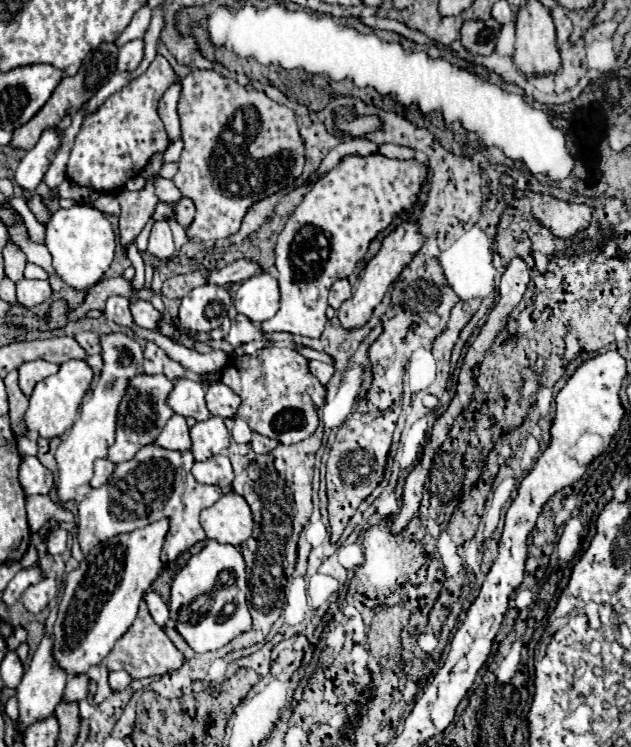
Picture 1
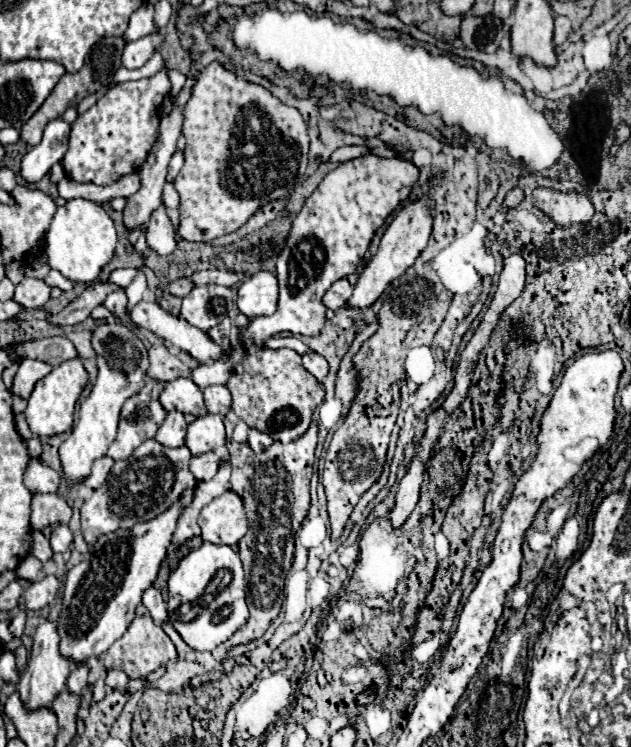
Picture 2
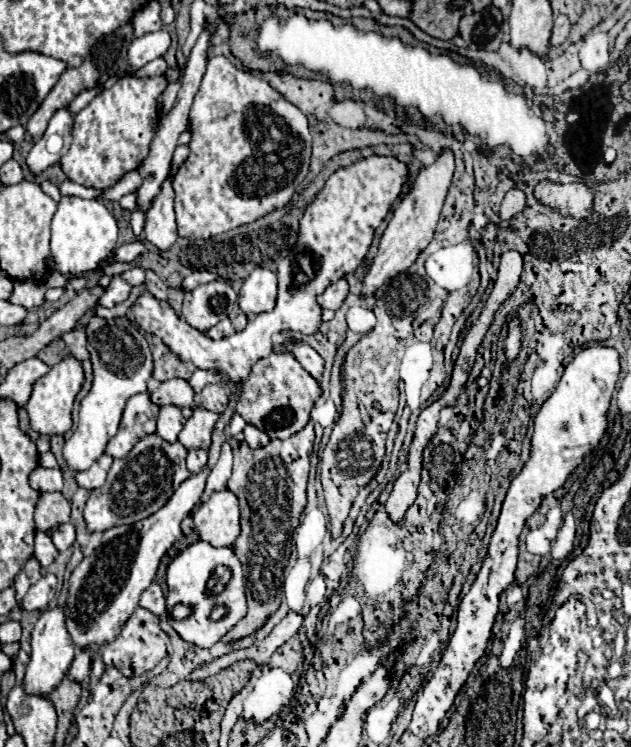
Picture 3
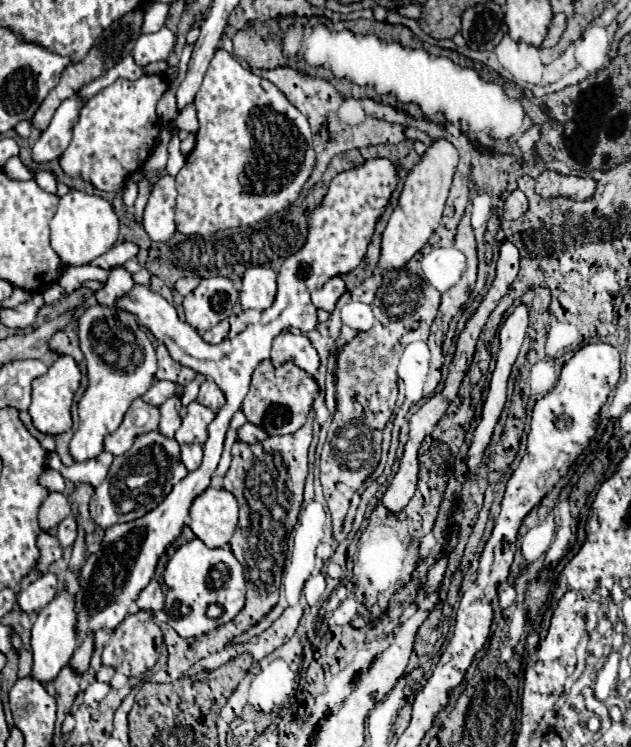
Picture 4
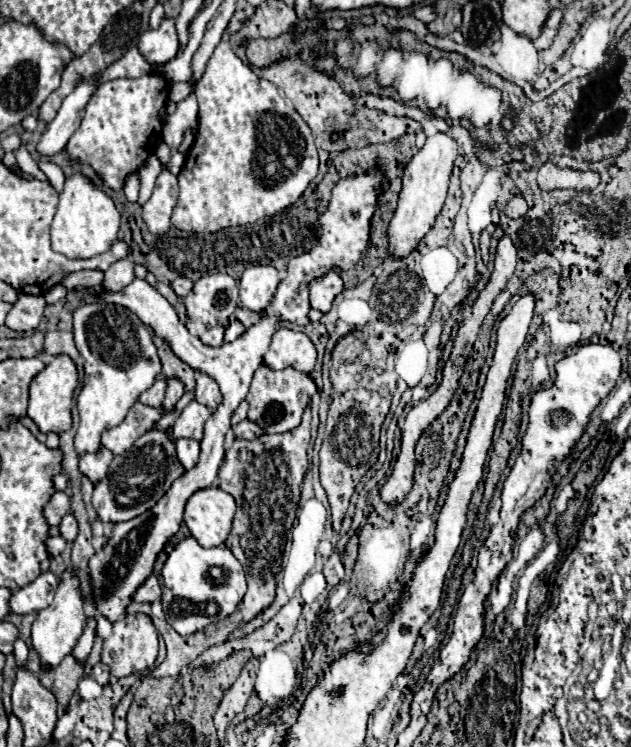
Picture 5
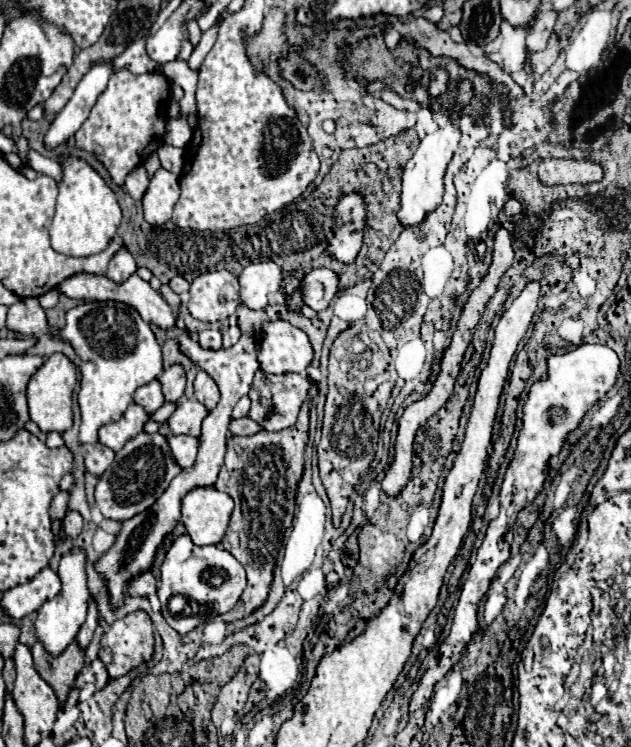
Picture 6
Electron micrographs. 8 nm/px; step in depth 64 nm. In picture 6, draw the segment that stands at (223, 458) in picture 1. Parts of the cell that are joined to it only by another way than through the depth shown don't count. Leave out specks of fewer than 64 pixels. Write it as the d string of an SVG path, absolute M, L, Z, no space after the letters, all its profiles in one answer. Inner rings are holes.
M168 436L166 438L180 468L188 468L196 460L196 438L194 436Z

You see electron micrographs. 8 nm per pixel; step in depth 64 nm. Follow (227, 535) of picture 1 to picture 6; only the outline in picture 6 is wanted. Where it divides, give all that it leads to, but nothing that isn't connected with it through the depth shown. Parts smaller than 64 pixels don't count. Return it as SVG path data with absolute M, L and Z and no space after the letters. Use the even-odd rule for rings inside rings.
M194 488L182 498L182 524L194 544L218 544L226 532L234 502L216 488Z

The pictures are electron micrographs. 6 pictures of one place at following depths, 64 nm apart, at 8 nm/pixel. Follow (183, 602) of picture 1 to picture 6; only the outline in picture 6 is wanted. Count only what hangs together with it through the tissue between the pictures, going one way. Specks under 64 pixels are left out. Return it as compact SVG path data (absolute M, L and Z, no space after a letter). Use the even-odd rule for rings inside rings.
M188 534L178 536L170 550L164 556L164 562L160 566L160 582L158 582L158 598L162 602L162 616L164 620L178 632L178 634L186 634L192 628L196 628L198 624L204 622L202 614L194 614L194 616L174 616L168 610L168 600L174 594L180 594L188 600L198 602L200 606L214 606L214 614L224 614L228 612L240 598L242 590L246 586L246 574L242 564L230 554L226 552L220 544L214 546L196 546Z

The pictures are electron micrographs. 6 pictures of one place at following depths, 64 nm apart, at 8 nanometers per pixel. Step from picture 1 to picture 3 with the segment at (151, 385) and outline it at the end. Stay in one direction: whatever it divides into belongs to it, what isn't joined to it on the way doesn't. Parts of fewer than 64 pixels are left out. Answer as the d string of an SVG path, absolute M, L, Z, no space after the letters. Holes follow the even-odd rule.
M146 392L132 396L124 408L118 434L108 442L106 454L112 458L124 458L142 436L156 432L158 410L160 408L150 402Z

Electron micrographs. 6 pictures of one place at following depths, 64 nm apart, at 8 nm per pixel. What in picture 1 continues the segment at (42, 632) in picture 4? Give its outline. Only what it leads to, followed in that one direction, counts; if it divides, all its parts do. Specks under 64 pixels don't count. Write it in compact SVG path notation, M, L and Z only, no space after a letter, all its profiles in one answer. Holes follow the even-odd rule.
M44 634L32 656L30 666L24 670L24 678L22 678L20 686L16 688L16 698L18 698L18 706L20 706L20 724L16 728L22 730L24 726L28 726L36 720L52 716L54 708L62 700L64 686L66 686L66 672L62 668L56 668L56 660L52 660L52 636Z

